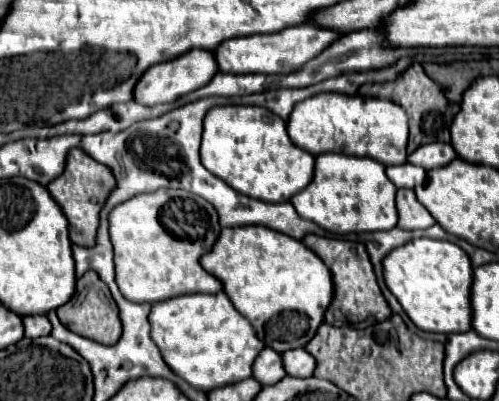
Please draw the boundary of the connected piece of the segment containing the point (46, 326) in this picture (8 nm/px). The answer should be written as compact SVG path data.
M28 315L24 317L24 329L26 329L26 337L42 337L42 335L50 335L52 331L52 323L48 321L46 315Z

